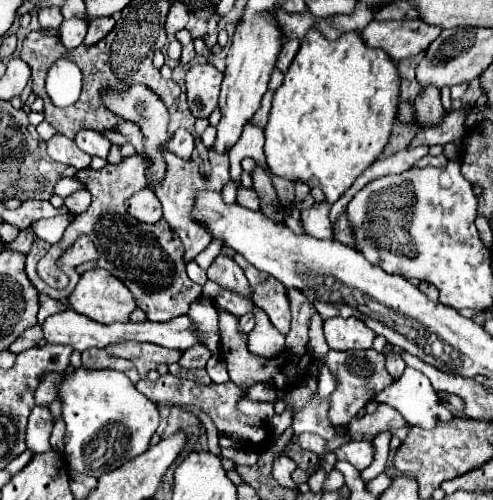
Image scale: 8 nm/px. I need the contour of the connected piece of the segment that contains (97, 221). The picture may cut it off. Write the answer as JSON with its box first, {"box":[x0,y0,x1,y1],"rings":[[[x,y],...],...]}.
{"box":[61,155,201,321],"rings":[[[133,155],[119,165],[105,165],[101,171],[81,169],[75,177],[93,195],[93,201],[85,213],[73,217],[61,241],[77,241],[81,235],[95,241],[99,257],[93,265],[111,271],[133,293],[137,307],[145,311],[149,321],[169,321],[185,315],[189,305],[199,299],[201,287],[185,273],[179,235],[173,233],[165,221],[143,225],[123,211],[123,201],[131,197],[133,191],[143,189],[143,165],[139,165],[139,159]]]}

